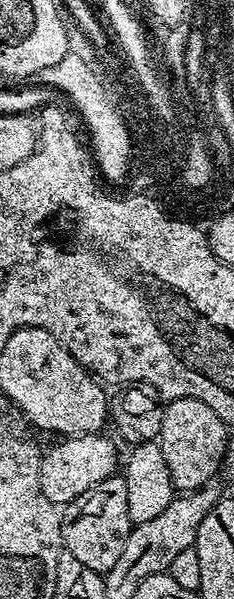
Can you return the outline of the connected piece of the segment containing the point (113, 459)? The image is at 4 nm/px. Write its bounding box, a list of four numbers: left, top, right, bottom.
[40,434,120,506]

